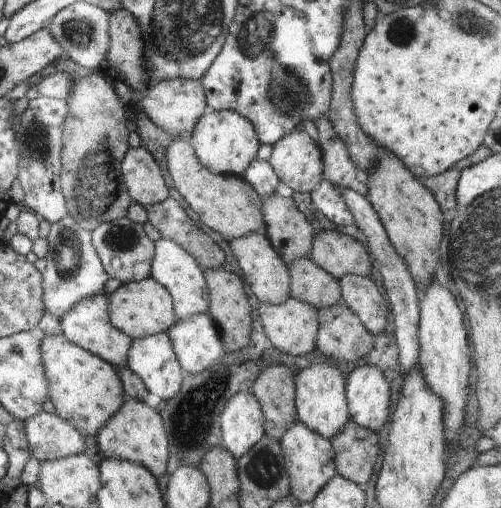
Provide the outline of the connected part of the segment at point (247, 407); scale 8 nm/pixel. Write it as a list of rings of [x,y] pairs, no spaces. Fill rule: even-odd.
[[[251,392],[235,393],[220,417],[222,446],[235,458],[241,458],[265,434],[265,417]]]

